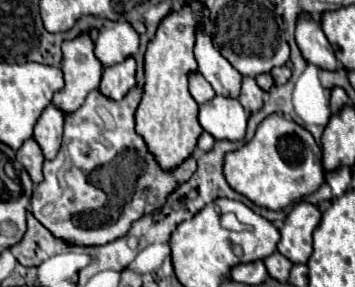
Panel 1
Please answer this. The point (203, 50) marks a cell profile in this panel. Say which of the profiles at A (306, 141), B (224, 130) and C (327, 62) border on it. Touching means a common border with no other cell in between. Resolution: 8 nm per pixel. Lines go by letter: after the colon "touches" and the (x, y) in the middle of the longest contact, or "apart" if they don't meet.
A: apart
B: touches (227, 96)
C: apart

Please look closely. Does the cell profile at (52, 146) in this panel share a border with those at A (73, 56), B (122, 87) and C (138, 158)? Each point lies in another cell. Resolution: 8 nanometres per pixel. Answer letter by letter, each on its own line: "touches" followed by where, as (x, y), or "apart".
A: touches (57, 108)
B: apart
C: touches (61, 140)

